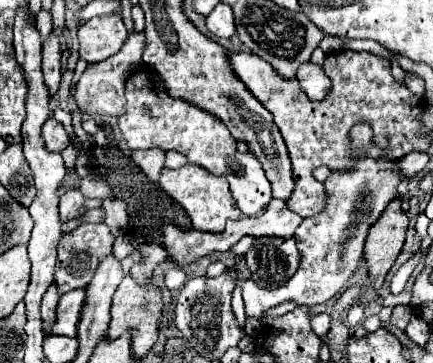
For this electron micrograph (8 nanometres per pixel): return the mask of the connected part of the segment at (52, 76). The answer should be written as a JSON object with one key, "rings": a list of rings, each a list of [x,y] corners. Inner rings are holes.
{"rings":[[[50,34],[42,46],[42,76],[48,90],[48,96],[54,96],[60,84],[60,38]]]}

